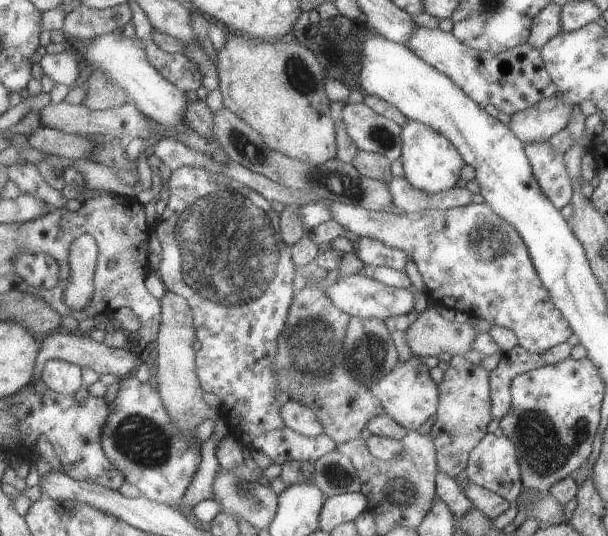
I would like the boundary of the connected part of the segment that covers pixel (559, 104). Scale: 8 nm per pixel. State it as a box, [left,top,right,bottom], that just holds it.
[508,97,572,143]

